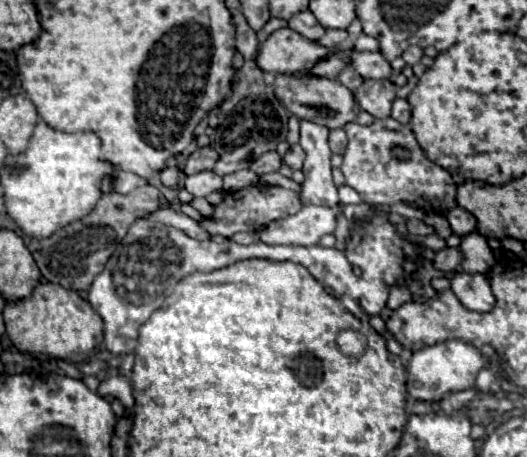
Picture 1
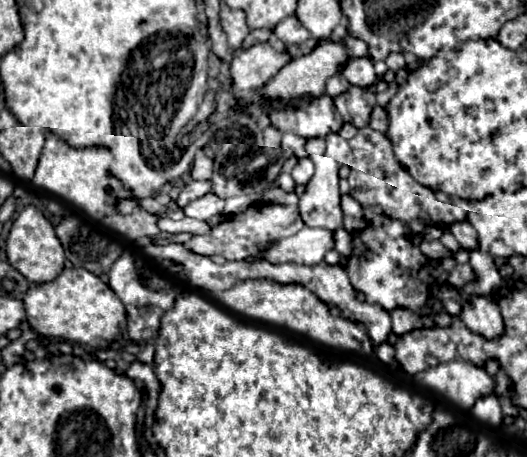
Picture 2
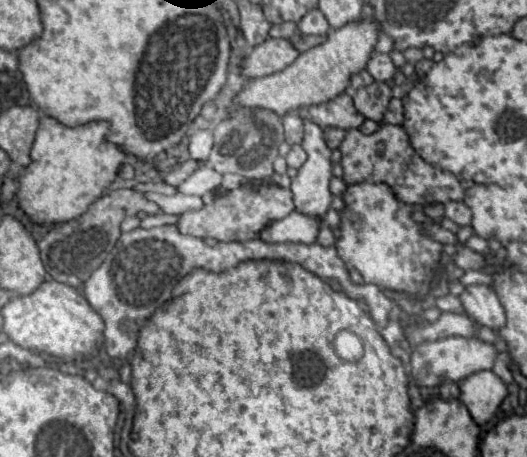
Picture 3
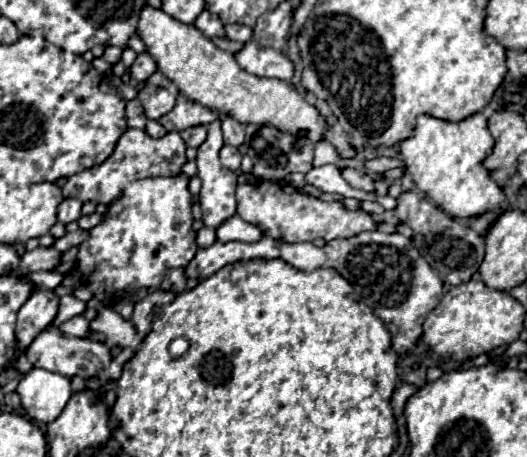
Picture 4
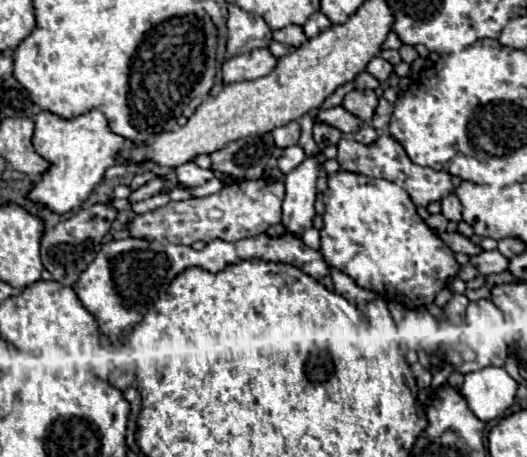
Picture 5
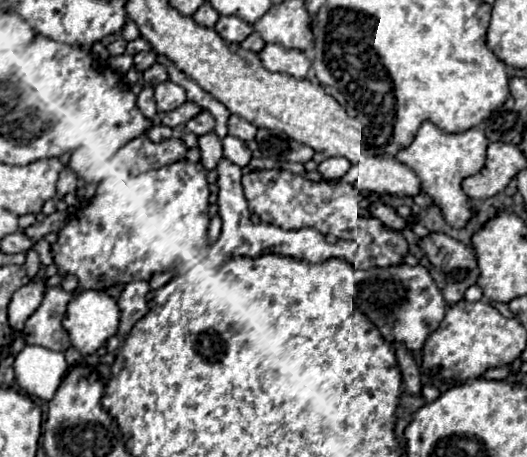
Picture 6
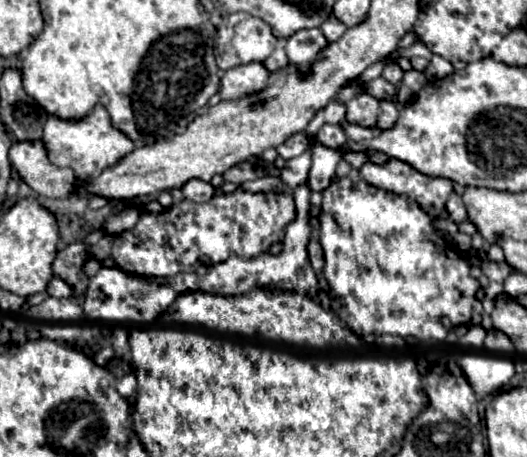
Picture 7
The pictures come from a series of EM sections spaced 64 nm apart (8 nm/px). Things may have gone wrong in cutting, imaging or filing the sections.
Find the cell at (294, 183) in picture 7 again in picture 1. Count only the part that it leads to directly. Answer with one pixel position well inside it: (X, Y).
(295, 158)

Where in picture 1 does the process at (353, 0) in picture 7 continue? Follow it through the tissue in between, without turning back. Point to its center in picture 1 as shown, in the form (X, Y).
(333, 6)

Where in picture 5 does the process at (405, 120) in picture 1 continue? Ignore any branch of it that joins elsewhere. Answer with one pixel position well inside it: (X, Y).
(381, 119)

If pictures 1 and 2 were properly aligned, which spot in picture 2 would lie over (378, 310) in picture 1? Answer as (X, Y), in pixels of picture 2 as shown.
(380, 334)

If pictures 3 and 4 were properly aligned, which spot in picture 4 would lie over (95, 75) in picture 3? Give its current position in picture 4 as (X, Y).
(431, 75)

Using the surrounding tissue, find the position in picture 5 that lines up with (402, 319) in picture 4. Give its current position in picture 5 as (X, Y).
(118, 320)

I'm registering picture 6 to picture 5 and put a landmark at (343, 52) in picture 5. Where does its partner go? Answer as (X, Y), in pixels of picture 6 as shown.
(185, 43)

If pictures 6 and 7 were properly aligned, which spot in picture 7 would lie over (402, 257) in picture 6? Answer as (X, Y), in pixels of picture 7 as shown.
(124, 256)

